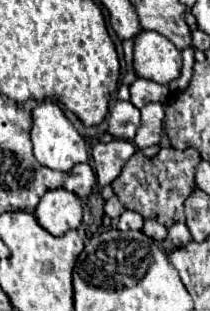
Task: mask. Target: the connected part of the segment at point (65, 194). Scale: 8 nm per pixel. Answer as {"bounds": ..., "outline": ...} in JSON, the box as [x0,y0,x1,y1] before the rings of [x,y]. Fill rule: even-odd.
{"bounds":[35,190,83,236],"outline":[[[49,190],[37,210],[35,218],[41,228],[45,228],[53,236],[63,236],[67,230],[73,230],[83,220],[81,200],[69,190]]]}

